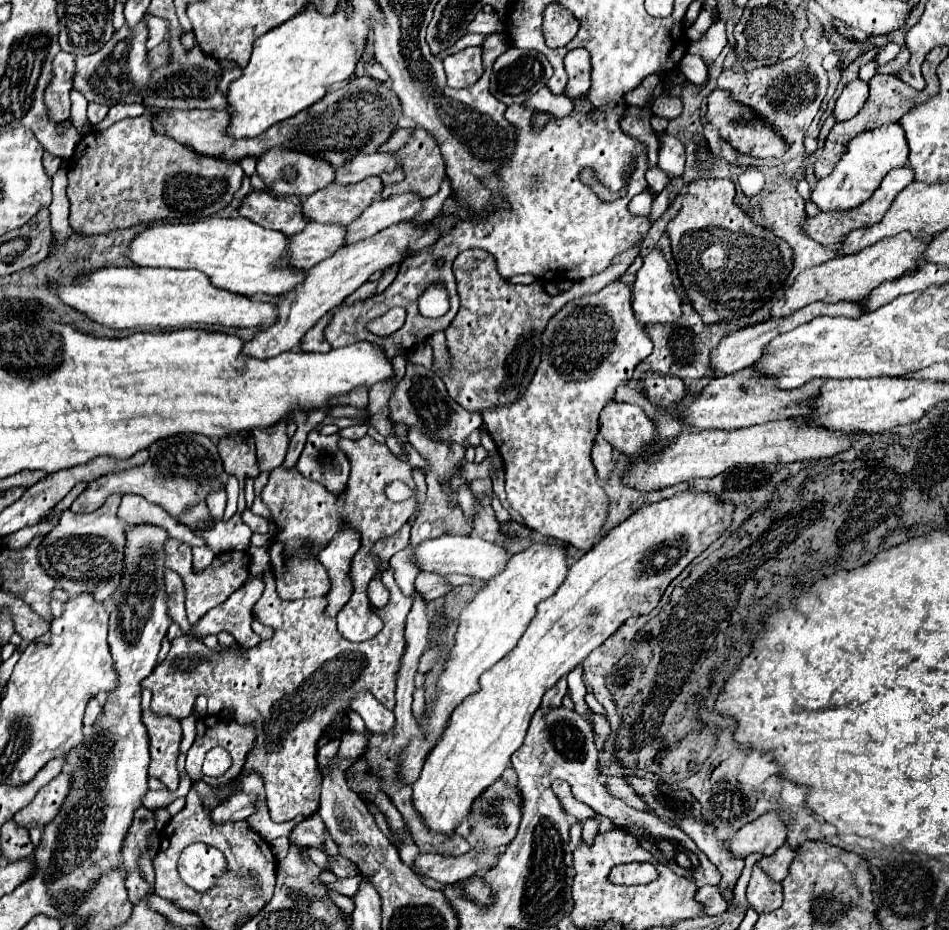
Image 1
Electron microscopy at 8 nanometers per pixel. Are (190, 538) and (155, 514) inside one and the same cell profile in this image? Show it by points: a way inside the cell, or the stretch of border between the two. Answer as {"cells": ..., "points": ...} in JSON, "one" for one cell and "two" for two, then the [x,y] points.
{"cells":"one","points":[[172,529]]}

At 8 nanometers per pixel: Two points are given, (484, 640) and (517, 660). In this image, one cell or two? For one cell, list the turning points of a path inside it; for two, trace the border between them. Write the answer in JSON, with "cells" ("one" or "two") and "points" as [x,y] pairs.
{"cells":"two","points":[[485,673],[499,662],[501,658],[506,657],[508,653],[511,653],[511,650],[515,649],[519,638],[523,637],[524,632]]}

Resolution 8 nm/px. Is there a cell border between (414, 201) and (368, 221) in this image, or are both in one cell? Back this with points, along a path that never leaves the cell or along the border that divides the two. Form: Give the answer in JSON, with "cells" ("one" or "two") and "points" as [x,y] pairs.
{"cells":"one","points":[[394,207]]}

